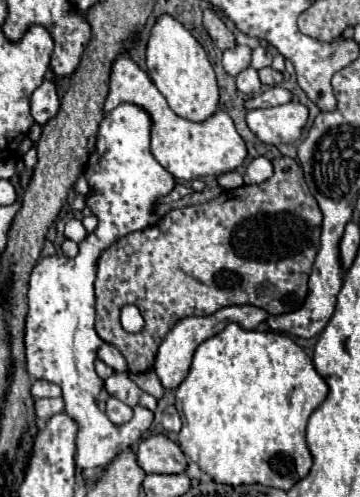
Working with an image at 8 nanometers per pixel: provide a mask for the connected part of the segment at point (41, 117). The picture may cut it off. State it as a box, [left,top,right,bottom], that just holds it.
[31,78,59,126]

